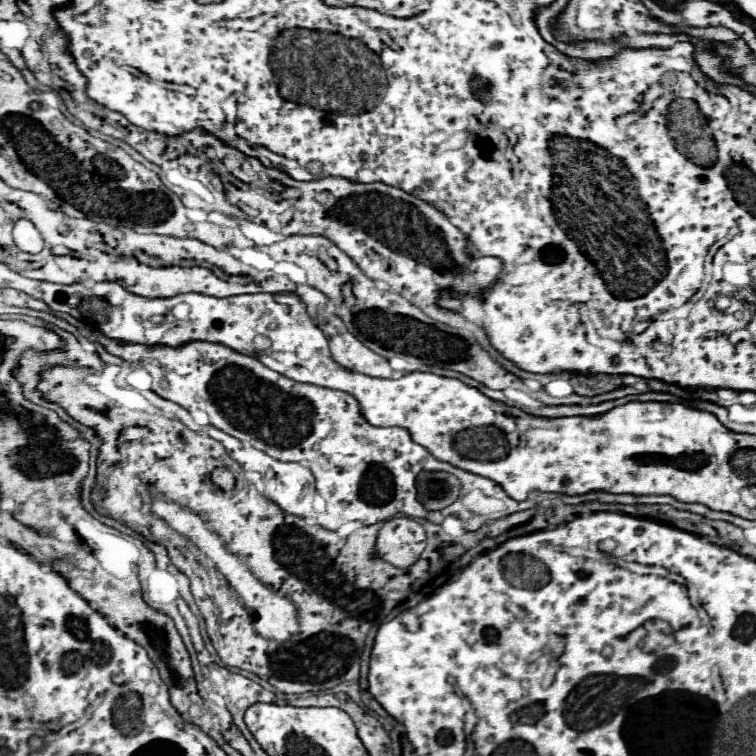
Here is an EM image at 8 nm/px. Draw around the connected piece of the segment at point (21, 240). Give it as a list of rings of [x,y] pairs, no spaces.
[[[19,219],[13,227],[15,245],[27,253],[39,253],[43,249],[43,237],[29,219]]]

